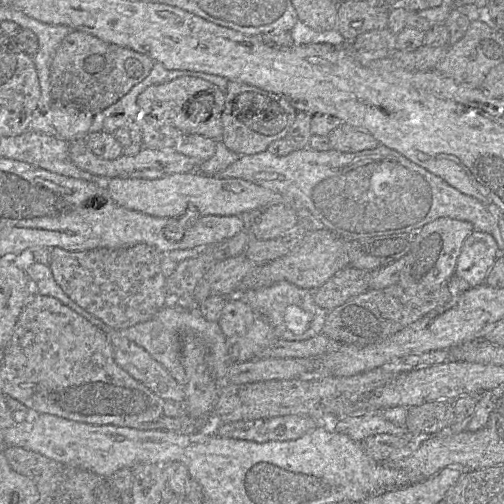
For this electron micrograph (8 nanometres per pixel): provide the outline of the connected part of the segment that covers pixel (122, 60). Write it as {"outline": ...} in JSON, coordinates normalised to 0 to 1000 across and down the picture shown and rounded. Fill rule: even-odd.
{"outline":[[[145,60],[125,77],[103,119],[99,135],[103,204],[153,206],[155,214],[173,214],[185,224],[202,222],[282,163],[300,143],[306,123],[296,111],[258,95],[202,81],[159,60]]]}

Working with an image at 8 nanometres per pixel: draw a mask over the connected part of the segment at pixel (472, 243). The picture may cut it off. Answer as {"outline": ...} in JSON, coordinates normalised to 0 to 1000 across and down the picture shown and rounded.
{"outline":[[[938,458],[919,482],[903,546],[925,558],[935,571],[960,563],[992,504],[996,502],[972,464]]]}

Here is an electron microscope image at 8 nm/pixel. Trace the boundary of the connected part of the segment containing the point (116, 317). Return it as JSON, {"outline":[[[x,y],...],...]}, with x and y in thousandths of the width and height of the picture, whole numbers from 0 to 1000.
{"outline":[[[294,484],[169,498],[99,494],[95,530],[127,581],[177,623],[228,655],[302,633],[335,595],[319,536],[323,504]]]}

